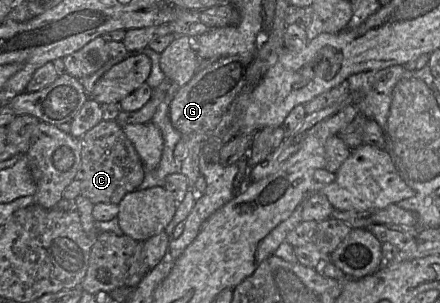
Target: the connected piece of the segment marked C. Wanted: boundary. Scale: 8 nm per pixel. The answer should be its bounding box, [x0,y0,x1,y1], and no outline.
[75,120,145,204]

